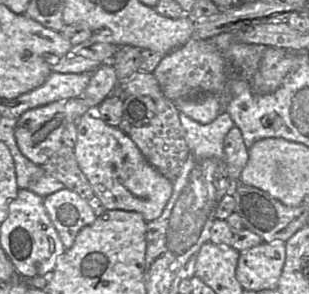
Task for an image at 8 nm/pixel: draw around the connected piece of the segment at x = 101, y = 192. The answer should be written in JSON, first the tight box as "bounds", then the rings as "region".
{"bounds":[74,112,172,222],"region":[[[96,112],[85,113],[76,124],[74,155],[94,195],[100,199],[105,209],[135,211],[140,213],[146,222],[160,217],[171,197],[172,181],[146,160],[128,135],[117,127],[106,124]]]}

